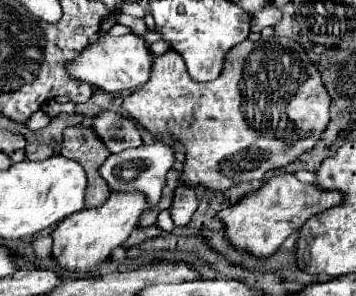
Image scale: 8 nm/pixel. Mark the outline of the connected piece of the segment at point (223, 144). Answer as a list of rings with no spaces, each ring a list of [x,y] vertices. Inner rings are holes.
[[[273,36],[269,40],[243,40],[223,62],[223,72],[211,82],[193,82],[187,74],[185,62],[175,50],[165,52],[153,60],[151,78],[123,100],[123,110],[129,112],[155,138],[169,134],[185,146],[185,164],[181,170],[181,184],[191,188],[203,186],[213,192],[225,192],[239,182],[263,180],[269,170],[277,170],[293,162],[299,154],[311,150],[329,124],[329,94],[323,86],[323,76],[307,58],[305,50],[289,40]]]

